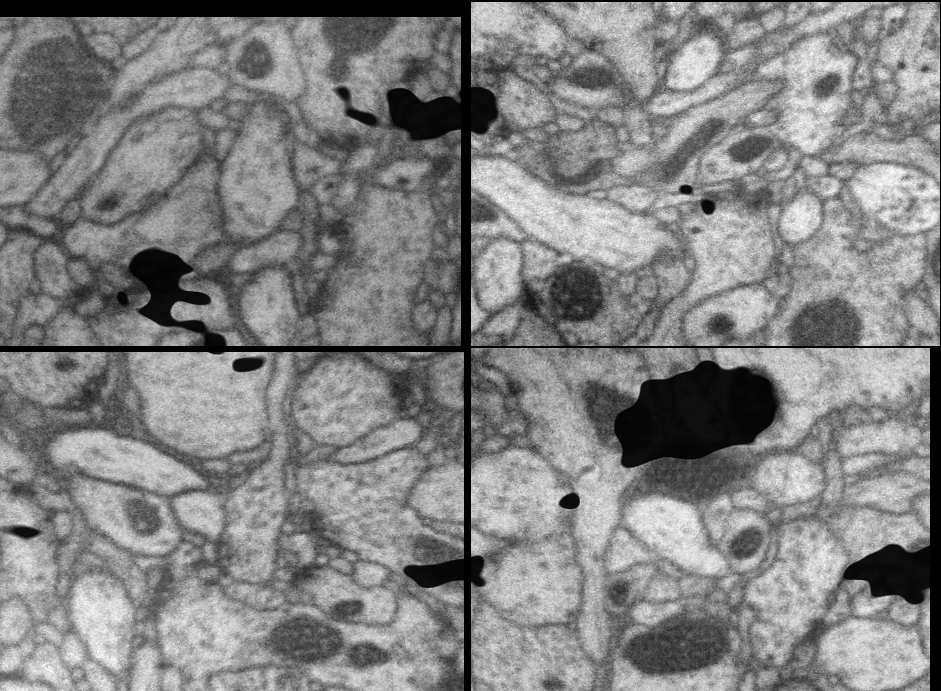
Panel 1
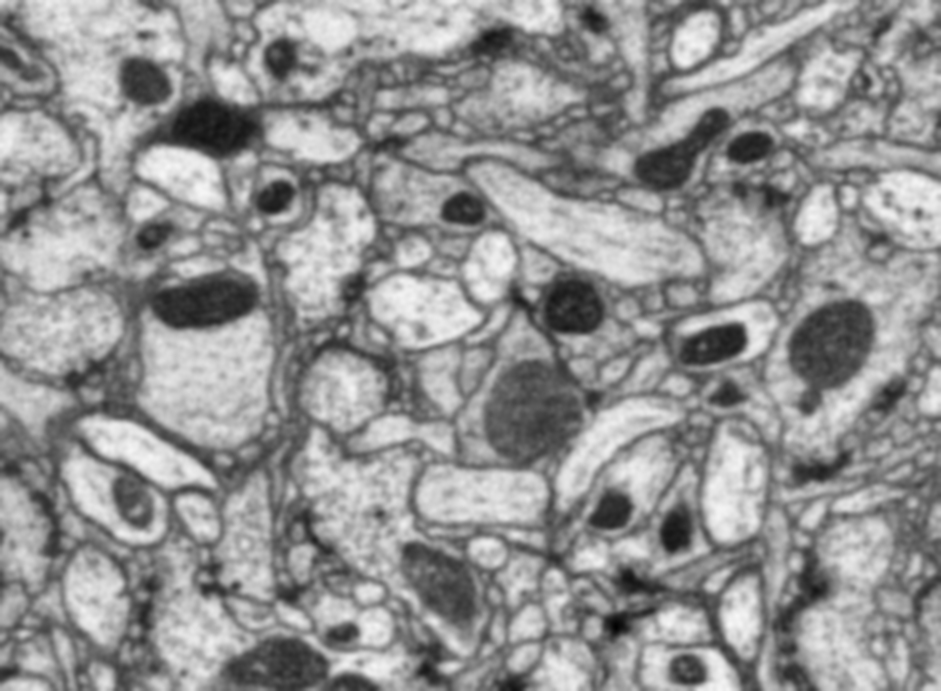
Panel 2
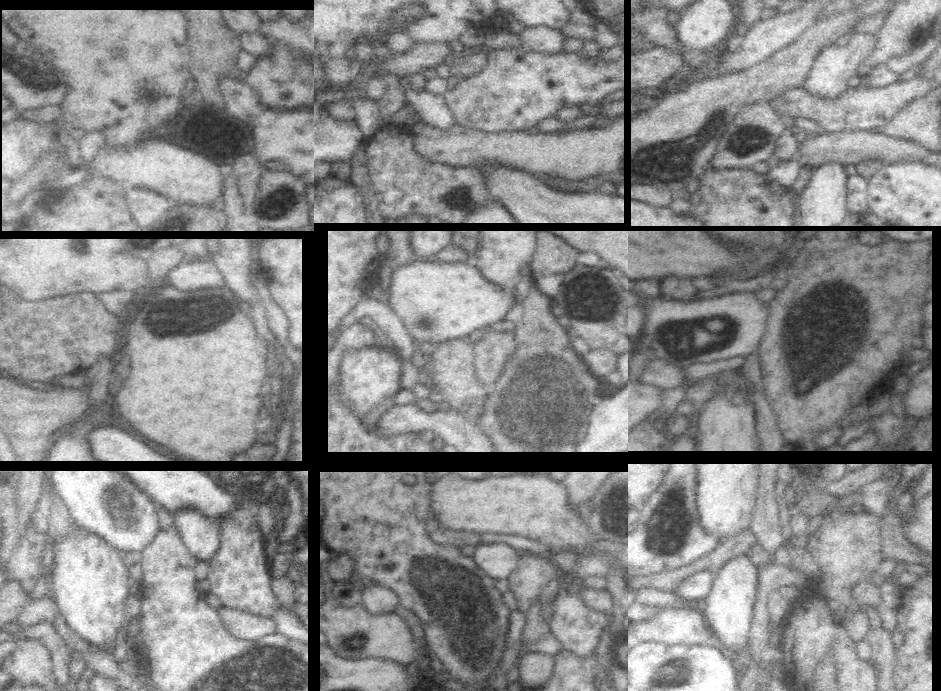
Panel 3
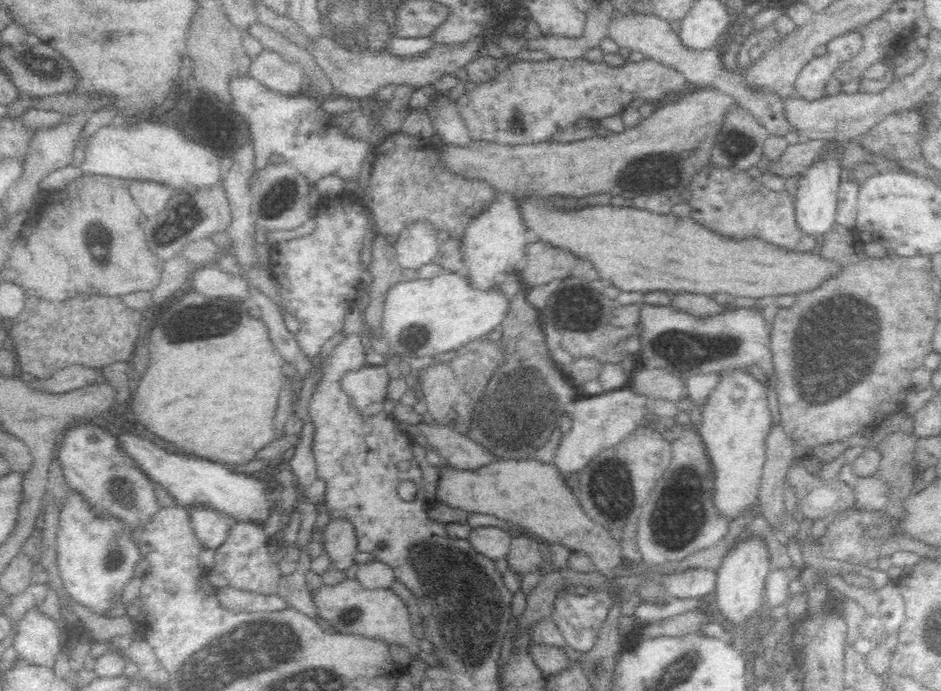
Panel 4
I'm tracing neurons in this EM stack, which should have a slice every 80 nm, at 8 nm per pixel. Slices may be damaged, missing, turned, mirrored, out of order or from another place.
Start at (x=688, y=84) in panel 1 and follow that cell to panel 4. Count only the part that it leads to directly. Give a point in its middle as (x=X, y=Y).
(x=708, y=20)

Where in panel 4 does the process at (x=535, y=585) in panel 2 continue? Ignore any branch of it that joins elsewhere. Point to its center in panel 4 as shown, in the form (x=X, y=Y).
(x=525, y=555)

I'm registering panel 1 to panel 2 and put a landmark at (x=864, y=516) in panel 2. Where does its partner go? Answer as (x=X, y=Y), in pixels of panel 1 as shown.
(x=400, y=188)

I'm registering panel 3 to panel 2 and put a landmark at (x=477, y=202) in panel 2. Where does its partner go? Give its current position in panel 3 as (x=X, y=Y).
(x=473, y=195)

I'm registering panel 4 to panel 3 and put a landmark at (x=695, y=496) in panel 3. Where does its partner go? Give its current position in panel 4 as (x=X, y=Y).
(x=700, y=493)

